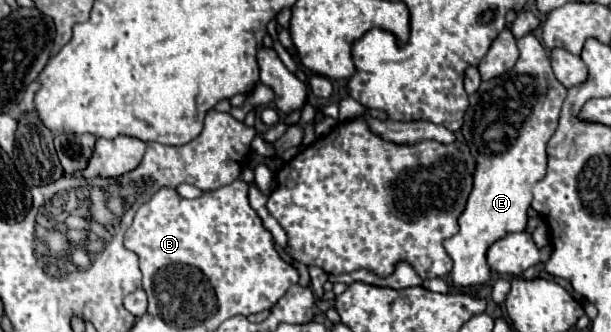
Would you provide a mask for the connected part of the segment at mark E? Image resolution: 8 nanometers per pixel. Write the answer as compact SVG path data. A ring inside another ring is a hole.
M534 34L518 40L520 58L514 68L494 80L482 82L470 96L462 136L476 160L472 192L458 218L460 230L444 240L454 268L456 286L484 284L490 278L486 250L498 238L526 228L526 212L532 202L532 186L546 174L546 144L558 128L566 88L556 80L550 58ZM490 116L494 118L490 122Z

